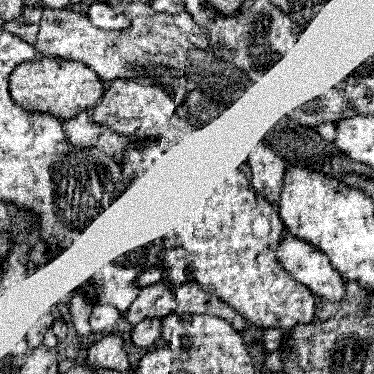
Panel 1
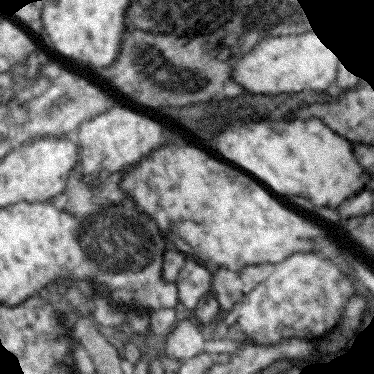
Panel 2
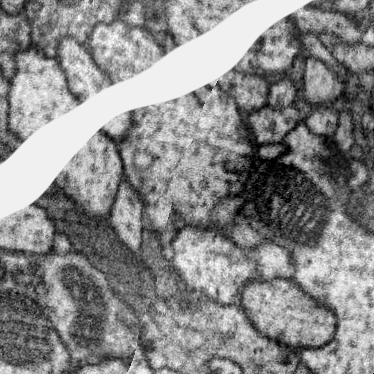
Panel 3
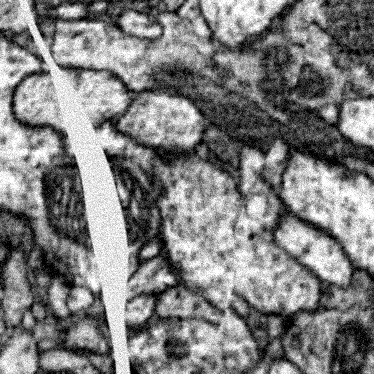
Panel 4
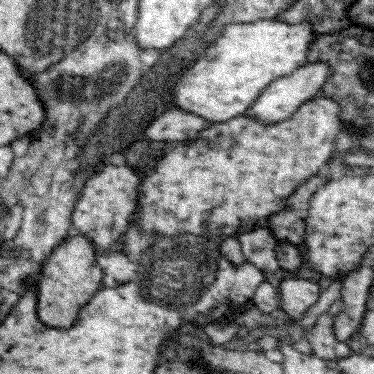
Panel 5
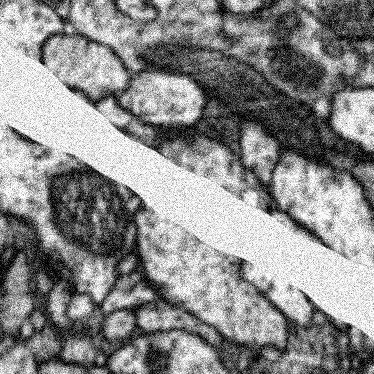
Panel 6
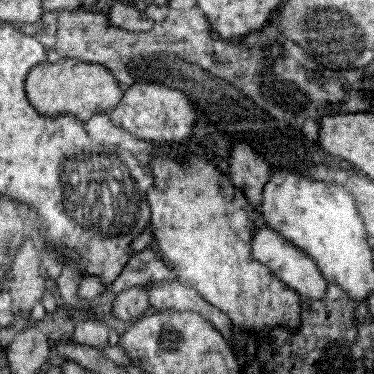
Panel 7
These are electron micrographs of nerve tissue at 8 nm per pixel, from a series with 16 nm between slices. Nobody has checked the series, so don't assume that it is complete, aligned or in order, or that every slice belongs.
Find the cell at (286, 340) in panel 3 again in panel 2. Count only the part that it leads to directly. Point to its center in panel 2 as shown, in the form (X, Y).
(38, 170)

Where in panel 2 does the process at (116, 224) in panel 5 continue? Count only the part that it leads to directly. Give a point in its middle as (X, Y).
(118, 139)

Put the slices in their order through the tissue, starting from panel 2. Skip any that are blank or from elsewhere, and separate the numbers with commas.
2, 5, 3, 1, 4, 6, 7

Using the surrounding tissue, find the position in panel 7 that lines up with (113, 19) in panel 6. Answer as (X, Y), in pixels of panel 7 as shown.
(104, 34)

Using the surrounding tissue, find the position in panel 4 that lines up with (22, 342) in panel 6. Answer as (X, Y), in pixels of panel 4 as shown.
(25, 334)

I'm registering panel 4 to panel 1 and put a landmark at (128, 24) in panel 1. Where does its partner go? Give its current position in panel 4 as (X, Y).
(159, 32)

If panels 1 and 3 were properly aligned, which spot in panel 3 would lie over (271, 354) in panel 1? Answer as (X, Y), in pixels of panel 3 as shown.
(141, 0)

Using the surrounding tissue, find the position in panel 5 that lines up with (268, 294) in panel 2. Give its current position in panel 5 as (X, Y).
(322, 234)

